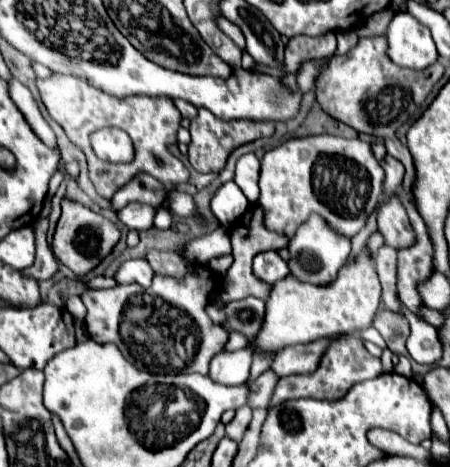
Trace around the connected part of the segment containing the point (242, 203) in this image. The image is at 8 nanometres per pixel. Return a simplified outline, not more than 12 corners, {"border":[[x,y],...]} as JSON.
{"border":[[234,181],[216,191],[210,207],[220,225],[230,227],[250,203]]}

